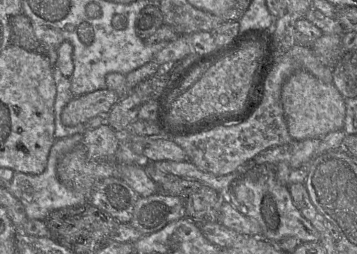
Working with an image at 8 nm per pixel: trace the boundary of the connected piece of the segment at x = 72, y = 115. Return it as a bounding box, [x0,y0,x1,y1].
[62,88,119,126]

